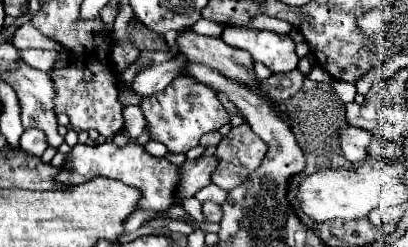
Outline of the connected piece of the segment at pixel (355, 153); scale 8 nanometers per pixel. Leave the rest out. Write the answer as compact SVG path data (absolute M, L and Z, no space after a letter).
M348 126L342 132L342 152L344 158L352 164L362 164L368 158L370 152L370 142L374 140L374 136L362 128L354 128Z

